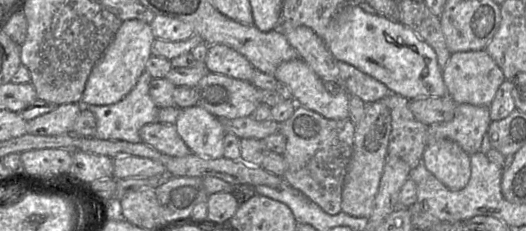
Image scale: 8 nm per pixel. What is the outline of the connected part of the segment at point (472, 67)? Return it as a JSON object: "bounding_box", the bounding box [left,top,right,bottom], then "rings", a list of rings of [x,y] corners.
{"bounding_box":[443,49,506,106],"rings":[[[483,49],[451,54],[443,69],[443,79],[447,88],[447,94],[456,104],[489,106],[499,86],[506,78],[497,63]]]}

